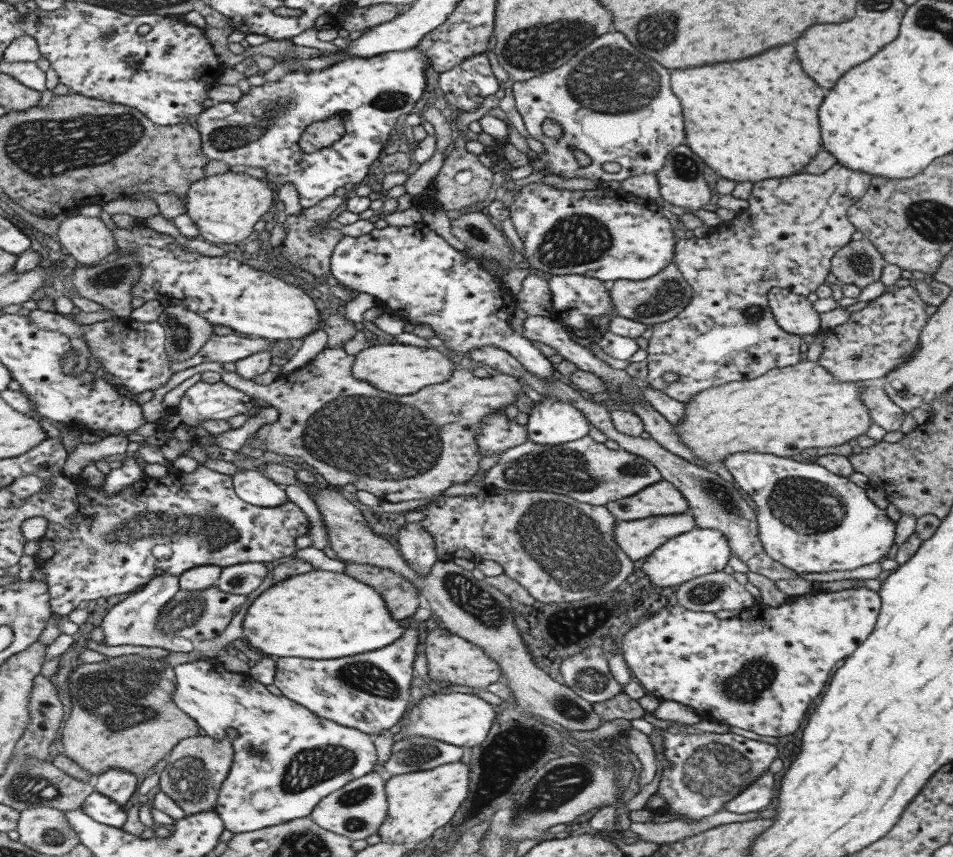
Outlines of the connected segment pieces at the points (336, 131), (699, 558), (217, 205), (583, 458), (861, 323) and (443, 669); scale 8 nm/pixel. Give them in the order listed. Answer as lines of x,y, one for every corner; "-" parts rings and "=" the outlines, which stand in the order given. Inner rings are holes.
331,117
331,119
316,121
310,128
307,128
301,145
307,153
317,152
341,141
346,134
347,121
343,117
=
696,527
689,532
683,532
683,535
667,540
661,547
655,548
655,552
651,552
651,555
647,556
645,562
641,564
641,572
651,585
662,589
677,586
697,576
720,572
730,558
731,549
718,530
=
226,172
212,175
191,185
187,196
187,213
200,230
200,238
217,244
233,244
251,236
255,222
275,205
275,190
269,180
257,179
245,173
=
587,435
553,446
525,441
502,452
499,460
486,472
485,486
499,490
552,492
599,506
634,495
662,479
659,471
643,457
621,448
609,450
604,443
595,442
=
910,285
885,291
860,311
850,313
844,323
823,330
825,341
816,363
841,382
873,383
893,372
914,353
929,318
925,315
925,307
=
437,626
429,631
424,640
424,655
427,664
427,676
431,681
451,683
473,689
485,689
501,679
501,672
494,660
491,660
478,646
467,642
460,636
451,634
447,629

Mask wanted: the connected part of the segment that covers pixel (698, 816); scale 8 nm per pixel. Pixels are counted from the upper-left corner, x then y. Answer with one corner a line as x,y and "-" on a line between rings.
635,718
630,720
630,726
636,728
641,733
649,734
652,730
661,730
663,732
663,756
667,762
671,762
670,766
665,767
661,771
660,781
657,791
665,799
665,807
660,812
652,812
647,808
654,817
656,814
661,816
665,811
671,811
675,814
679,822
701,822
703,818
715,814
722,806
733,798
738,792
742,791
748,784
751,784
763,771
768,770
768,766
774,758
777,758
775,744
767,744
763,741
751,740
741,735
741,732
726,732
726,733
709,733
702,732
697,734
681,735
680,729
665,730
652,727
643,718

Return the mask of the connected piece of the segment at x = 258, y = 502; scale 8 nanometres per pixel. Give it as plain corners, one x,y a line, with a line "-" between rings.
245,469
233,476
238,496
249,504
263,508
275,508
289,500
287,492
276,482
270,480
267,475
263,476
261,472

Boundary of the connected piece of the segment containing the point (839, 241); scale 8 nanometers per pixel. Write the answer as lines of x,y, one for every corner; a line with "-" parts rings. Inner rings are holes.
835,164
829,170
825,170
821,174
795,174
789,178
779,178
779,180
763,180
763,182
755,182
749,198
747,198
747,208
736,213
730,223
733,224
733,230
721,230
717,232
715,240
707,240
707,235
697,238
678,238
674,244
674,257
673,262
677,265
681,276
689,283
692,290
689,302
682,308
679,314
673,318
666,320
662,323
650,325
651,337
648,339
646,348
646,362
647,362
647,376
646,381
651,388
660,390
673,400
686,403
690,398
699,391
719,386
733,381
742,381
757,378
764,372
770,371
772,368
781,368
791,366
799,362
799,354
801,354
801,343
803,337
790,336
787,332
783,332
776,325
770,308
767,304
766,294
770,288
779,287
782,289
790,290
791,292
805,297
811,292
815,292
820,284
825,283
825,277
830,272
830,258
839,250
843,248
849,241
851,241
851,234
855,232
854,226
849,222
847,216
847,209
855,204
857,200
863,197
866,193
870,183
871,176
866,172
857,172
855,169
851,170
-
665,372
672,372
677,375
677,381
673,383
666,383
661,379
661,374

